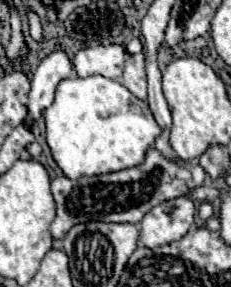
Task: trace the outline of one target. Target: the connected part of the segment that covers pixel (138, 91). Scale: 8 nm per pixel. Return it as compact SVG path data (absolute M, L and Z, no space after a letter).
M130 54L126 58L124 74L120 80L136 98L146 100L146 58L144 54Z

